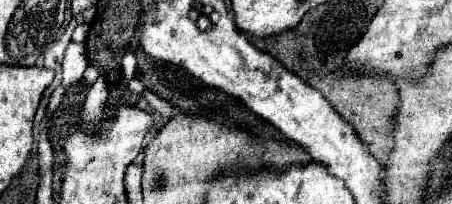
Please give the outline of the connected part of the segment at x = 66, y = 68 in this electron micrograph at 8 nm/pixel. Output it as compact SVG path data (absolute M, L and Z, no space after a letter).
M71 41L65 51L65 59L63 59L63 89L77 83L83 77L85 69L87 69L85 47Z

